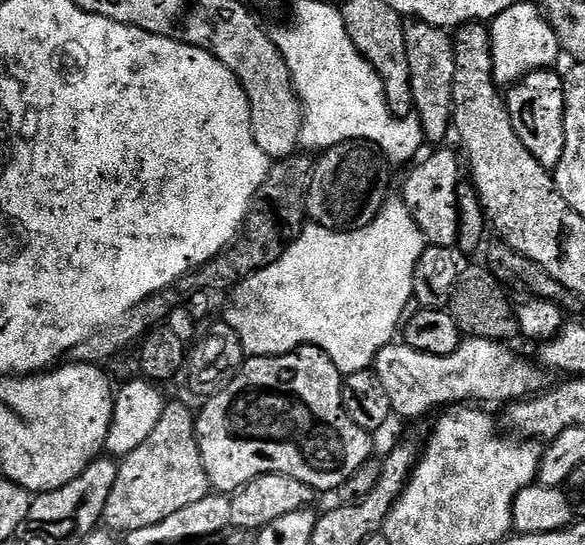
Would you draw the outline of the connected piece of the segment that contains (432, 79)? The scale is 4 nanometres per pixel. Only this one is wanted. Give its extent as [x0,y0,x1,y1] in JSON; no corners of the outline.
[404,18,456,145]

